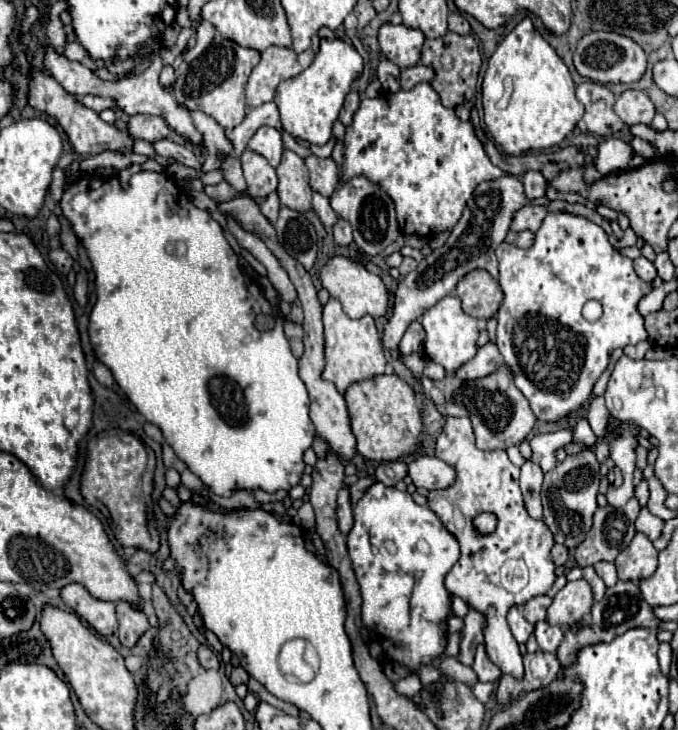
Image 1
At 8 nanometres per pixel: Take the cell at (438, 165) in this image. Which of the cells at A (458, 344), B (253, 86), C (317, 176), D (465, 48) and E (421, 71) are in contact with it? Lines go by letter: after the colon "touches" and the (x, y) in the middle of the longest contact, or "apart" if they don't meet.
A: apart
B: apart
C: touches (340, 174)
D: touches (439, 97)
E: touches (414, 86)

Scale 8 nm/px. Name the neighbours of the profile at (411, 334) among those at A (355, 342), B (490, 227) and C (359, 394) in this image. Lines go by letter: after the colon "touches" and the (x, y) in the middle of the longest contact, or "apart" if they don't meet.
A: apart
B: touches (405, 330)
C: apart

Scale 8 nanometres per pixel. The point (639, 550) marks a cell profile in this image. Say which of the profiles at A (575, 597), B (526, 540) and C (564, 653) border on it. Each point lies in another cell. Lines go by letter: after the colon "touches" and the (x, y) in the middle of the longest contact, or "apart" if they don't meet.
A: apart
B: apart
C: touches (628, 580)

